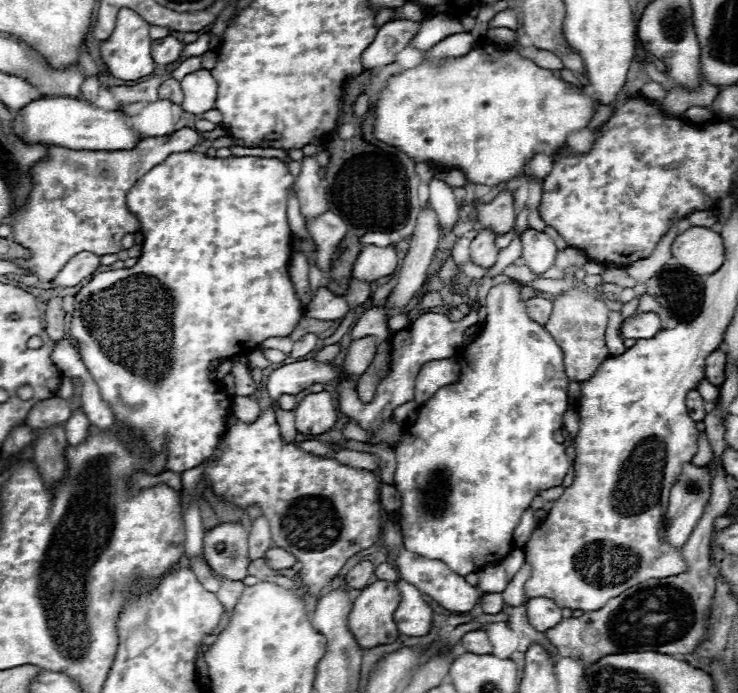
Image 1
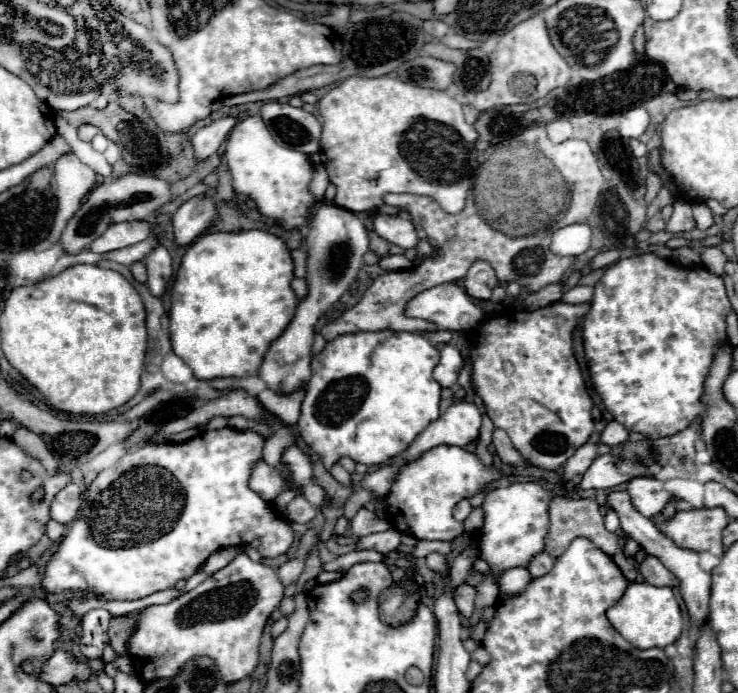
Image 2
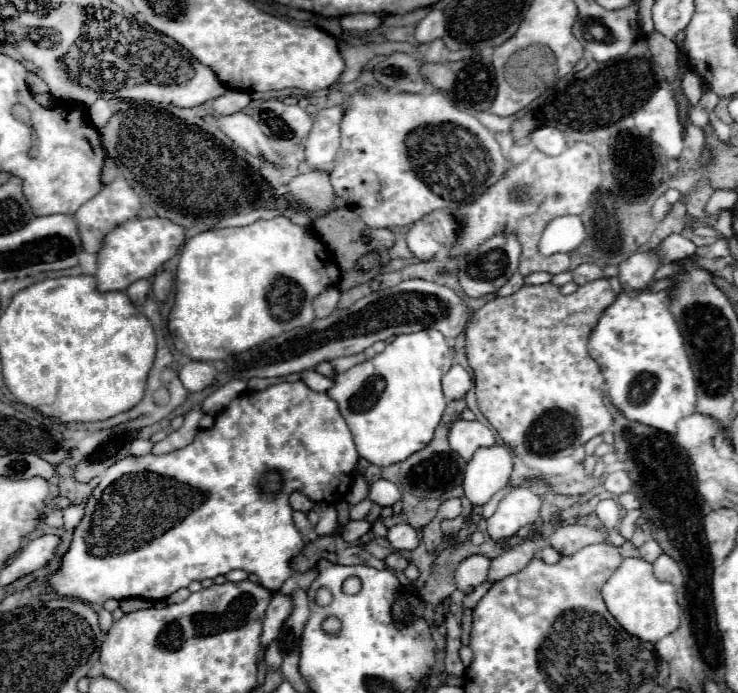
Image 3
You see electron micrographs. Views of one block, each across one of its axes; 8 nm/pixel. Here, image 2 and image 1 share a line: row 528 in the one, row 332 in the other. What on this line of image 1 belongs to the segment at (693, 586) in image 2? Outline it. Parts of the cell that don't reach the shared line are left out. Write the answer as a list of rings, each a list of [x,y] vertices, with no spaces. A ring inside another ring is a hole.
[[[640,312],[632,318],[626,318],[626,322],[622,324],[622,334],[624,338],[652,338],[656,336],[662,328],[662,320],[658,314],[654,312]]]

